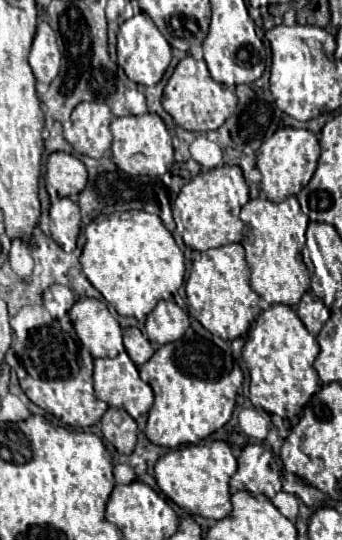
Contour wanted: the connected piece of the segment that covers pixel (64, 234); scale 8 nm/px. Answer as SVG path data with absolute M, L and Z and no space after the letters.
M62 197L50 205L50 235L64 249L74 251L80 233L80 211L78 205Z

